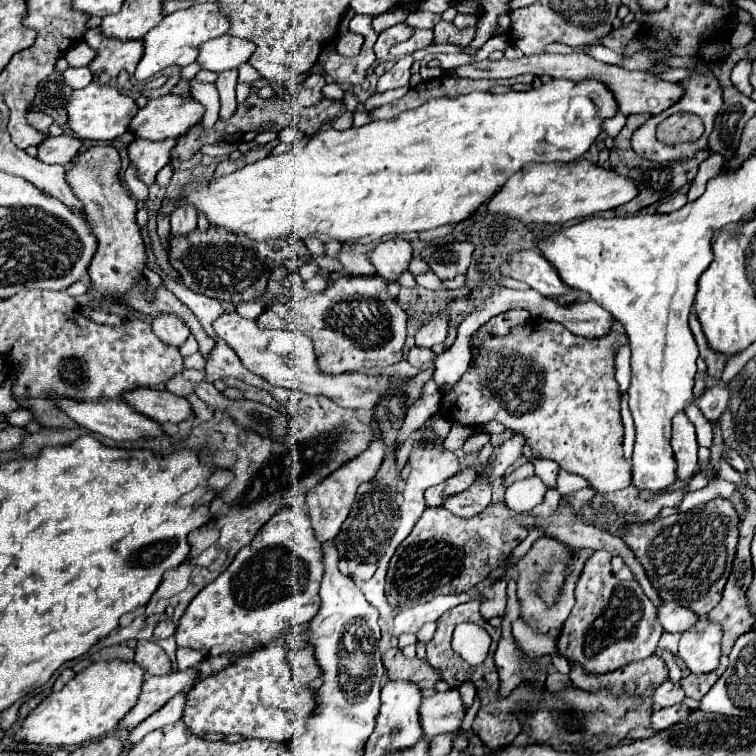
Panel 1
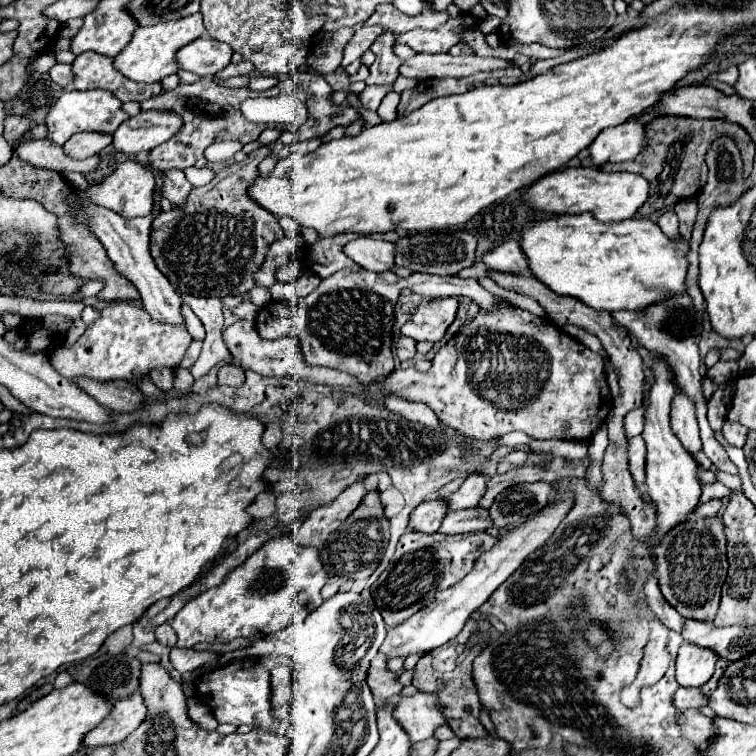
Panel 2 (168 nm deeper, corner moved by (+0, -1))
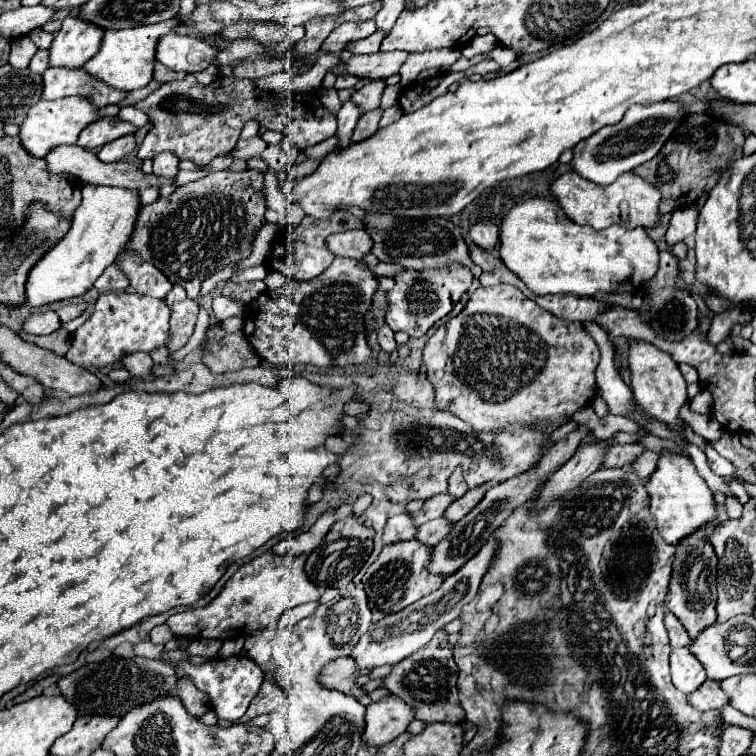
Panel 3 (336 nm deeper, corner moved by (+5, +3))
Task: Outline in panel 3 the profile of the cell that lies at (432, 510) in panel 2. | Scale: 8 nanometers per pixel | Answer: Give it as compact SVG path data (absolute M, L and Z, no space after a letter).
M401 512L397 516L391 516L385 524L383 530L383 544L395 544L395 542L403 542L403 540L413 540L417 528L413 526L413 520L409 514Z

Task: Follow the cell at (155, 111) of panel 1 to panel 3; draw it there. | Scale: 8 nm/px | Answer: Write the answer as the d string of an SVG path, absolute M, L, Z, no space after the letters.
M123 136L123 138L117 138L109 144L105 144L99 152L97 152L97 158L101 162L119 162L123 160L127 154L131 154L135 150L135 136Z

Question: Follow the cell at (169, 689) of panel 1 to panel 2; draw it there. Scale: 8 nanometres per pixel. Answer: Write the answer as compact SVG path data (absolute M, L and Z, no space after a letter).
M134 692L132 696L118 700L112 708L112 714L102 724L98 724L92 732L86 734L84 746L96 748L96 746L122 742L144 722L146 714L148 714L148 706L144 704L140 692Z

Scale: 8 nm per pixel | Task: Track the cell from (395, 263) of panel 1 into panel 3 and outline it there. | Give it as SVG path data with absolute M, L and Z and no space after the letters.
M347 230L339 234L331 234L327 238L327 248L335 256L343 258L353 258L353 260L363 260L367 252L371 252L371 238L365 230Z

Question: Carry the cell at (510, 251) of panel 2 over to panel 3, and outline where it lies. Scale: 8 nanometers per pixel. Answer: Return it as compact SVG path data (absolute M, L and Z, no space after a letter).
M473 224L469 228L469 238L483 250L497 250L499 228L495 224Z

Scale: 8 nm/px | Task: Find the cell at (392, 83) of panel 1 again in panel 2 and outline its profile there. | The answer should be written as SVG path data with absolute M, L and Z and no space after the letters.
M384 84L384 86L366 86L364 92L360 94L360 100L364 106L368 106L370 110L376 110L382 102L382 98L392 90L394 84Z

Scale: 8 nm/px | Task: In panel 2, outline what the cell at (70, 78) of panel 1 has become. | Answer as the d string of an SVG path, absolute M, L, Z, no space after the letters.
M56 64L52 70L50 70L50 78L54 82L58 82L60 86L66 86L72 82L72 66L70 64Z

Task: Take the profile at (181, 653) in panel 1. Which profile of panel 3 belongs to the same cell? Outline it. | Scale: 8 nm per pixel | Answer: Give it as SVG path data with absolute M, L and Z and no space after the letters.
M195 640L187 646L189 656L203 656L203 658L213 658L223 642L219 640Z

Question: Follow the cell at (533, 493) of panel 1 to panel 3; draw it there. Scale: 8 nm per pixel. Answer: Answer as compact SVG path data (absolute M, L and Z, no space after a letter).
M579 424L575 432L571 432L571 434L565 436L565 438L561 438L559 442L555 442L555 444L549 448L549 452L541 458L541 462L537 464L535 470L529 470L527 474L521 474L521 476L517 476L517 478L513 478L513 480L507 480L507 482L501 482L501 484L491 486L491 488L487 490L487 494L483 496L483 500L481 500L465 518L461 518L457 524L453 524L453 530L433 548L433 552L431 552L431 564L429 564L427 570L429 570L431 574L443 576L443 578L455 574L467 560L471 560L471 558L481 550L481 546L491 538L491 534L495 532L495 528L497 528L517 506L525 504L525 502L531 498L531 494L543 484L543 480L545 480L551 472L555 472L559 466L565 464L565 460L567 460L571 454L575 454L577 446L583 442L583 438L587 438L587 434L589 434L589 428Z

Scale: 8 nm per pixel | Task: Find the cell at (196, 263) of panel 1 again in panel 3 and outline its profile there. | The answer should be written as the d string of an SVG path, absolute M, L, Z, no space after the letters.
M257 170L213 172L197 182L179 186L171 196L157 198L153 204L139 208L135 230L127 248L135 250L143 260L157 266L173 284L183 286L189 298L197 298L203 278L211 276L215 270L227 266L229 262L245 260L247 252L251 252L251 238L247 236L247 202L265 202L261 198L261 190L263 176Z

